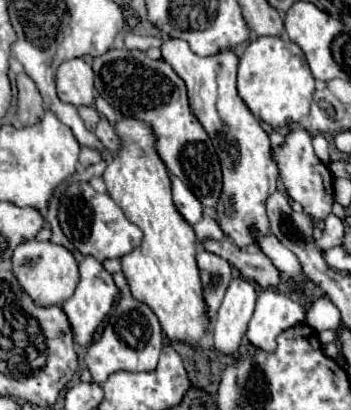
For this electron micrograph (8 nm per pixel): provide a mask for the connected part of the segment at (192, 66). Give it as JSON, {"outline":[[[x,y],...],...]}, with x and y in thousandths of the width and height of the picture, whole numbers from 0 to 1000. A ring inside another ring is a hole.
{"outline":[[[476,95],[459,110],[464,144],[527,198],[544,276],[567,290],[578,315],[607,344],[635,417],[635,466],[618,490],[618,544],[641,578],[652,578],[681,607],[732,598],[744,578],[772,568],[772,544],[755,515],[766,476],[789,466],[789,407],[772,388],[766,334],[721,285],[709,261],[675,227],[675,139],[658,120],[607,139],[556,134],[516,95]]]}

